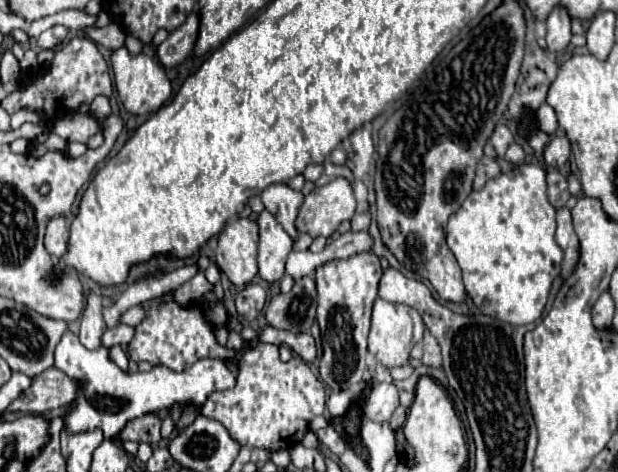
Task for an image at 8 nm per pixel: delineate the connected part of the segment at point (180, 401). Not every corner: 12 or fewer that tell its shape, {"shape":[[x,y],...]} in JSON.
{"shape":[[70,330],[54,366],[80,384],[66,432],[114,438],[134,418],[200,408],[236,376],[214,358],[124,372]]}

